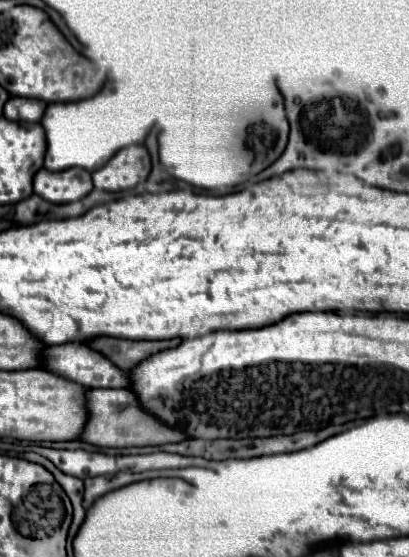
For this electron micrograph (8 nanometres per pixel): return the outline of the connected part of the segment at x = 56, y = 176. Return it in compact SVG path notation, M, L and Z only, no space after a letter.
M81 167L65 171L37 171L33 179L33 193L51 203L71 203L79 201L93 189L91 173L81 171Z

